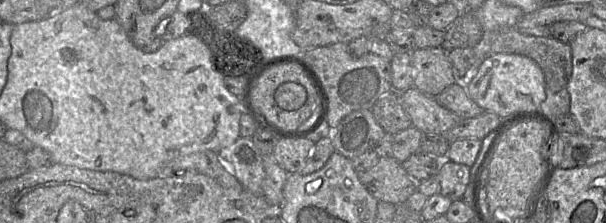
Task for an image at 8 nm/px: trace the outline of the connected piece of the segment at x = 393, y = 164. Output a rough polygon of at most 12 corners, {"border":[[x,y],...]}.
{"border":[[393,157],[358,177],[374,198],[404,204],[417,182]]}

